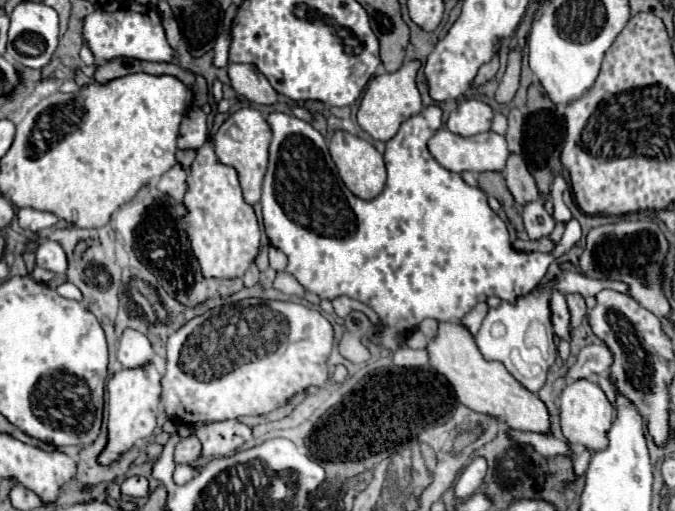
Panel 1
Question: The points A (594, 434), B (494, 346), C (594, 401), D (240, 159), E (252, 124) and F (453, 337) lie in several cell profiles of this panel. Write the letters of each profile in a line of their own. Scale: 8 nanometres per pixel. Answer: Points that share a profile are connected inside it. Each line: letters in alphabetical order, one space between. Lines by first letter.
A C
B
D E
F

